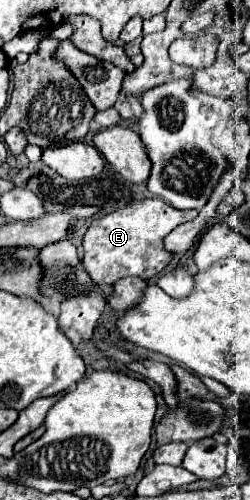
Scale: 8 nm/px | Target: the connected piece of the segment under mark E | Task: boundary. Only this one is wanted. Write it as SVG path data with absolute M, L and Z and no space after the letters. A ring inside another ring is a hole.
M148 198L96 218L82 238L84 266L98 284L114 284L126 276L140 276L144 280L160 276L174 258L174 254L164 250L166 234L170 234L174 226L190 222L196 216L196 210L176 210L160 198Z

